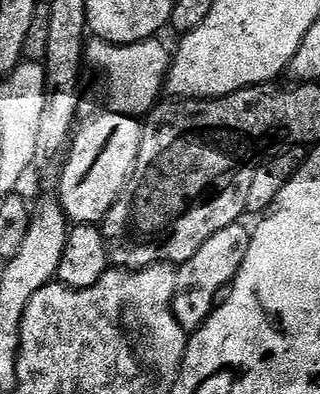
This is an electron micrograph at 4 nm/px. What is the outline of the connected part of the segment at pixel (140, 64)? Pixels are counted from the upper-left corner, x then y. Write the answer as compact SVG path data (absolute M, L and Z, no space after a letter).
M97 37L86 41L85 60L103 70L109 82L110 111L123 113L125 116L139 118L148 115L156 107L159 94L162 95L165 77L172 64L170 49L159 38L131 44L111 44Z

